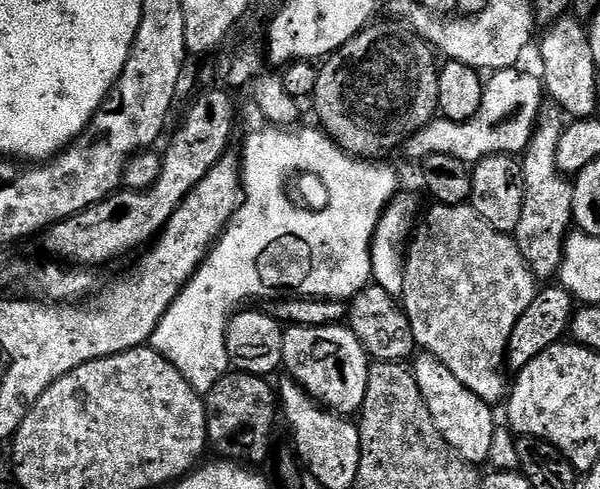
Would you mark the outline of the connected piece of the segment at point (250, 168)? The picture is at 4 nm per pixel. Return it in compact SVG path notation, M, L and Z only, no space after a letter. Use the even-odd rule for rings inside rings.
M265 126L262 132L250 134L243 155L241 205L192 280L177 295L175 302L171 302L153 335L152 348L170 360L179 374L187 378L189 385L202 394L208 394L215 382L230 371L229 351L225 348L227 318L244 305L241 304L244 300L256 298L257 284L286 284L291 290L289 292L298 297L349 302L373 279L373 235L385 208L398 195L397 176L389 168L380 168L380 163L350 156L324 131L303 127L286 130L284 127ZM289 168L323 169L332 174L334 193L327 212L321 216L305 216L305 212L289 208L285 196L281 196L281 176L285 176Z

